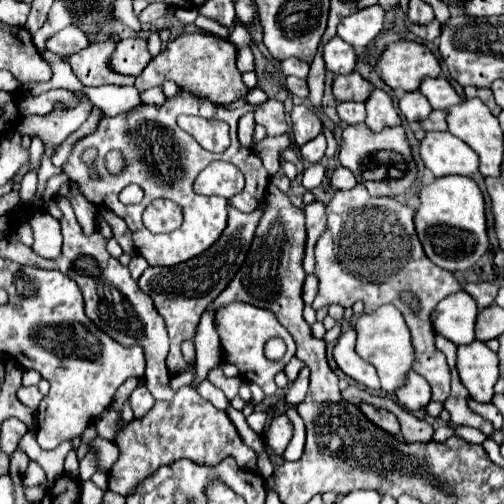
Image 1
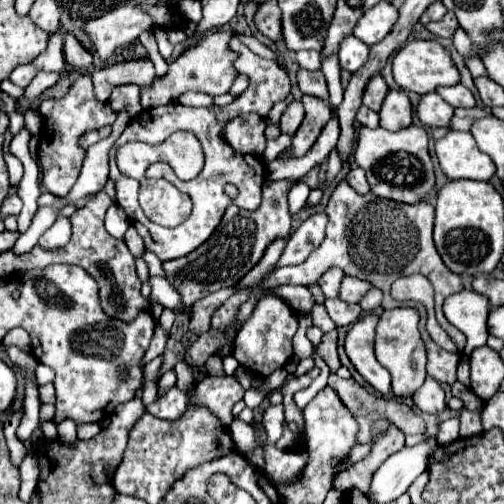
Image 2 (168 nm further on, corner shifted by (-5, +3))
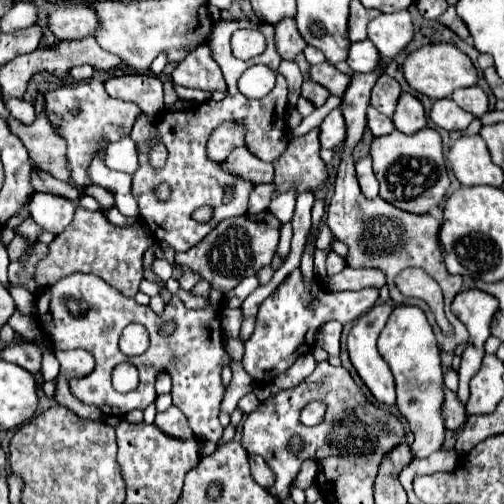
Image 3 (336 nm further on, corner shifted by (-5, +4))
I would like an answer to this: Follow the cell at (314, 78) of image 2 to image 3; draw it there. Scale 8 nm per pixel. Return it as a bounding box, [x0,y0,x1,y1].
[310,62,350,96]

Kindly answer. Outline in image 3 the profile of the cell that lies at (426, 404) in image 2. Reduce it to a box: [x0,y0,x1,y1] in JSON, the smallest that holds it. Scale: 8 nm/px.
[442,388,466,430]

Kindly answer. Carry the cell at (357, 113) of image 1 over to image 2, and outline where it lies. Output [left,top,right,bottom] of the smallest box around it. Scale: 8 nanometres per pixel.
[358,107,380,127]

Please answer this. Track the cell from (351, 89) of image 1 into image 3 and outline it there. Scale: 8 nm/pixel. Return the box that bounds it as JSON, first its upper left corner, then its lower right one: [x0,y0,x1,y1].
[370,74,400,116]

